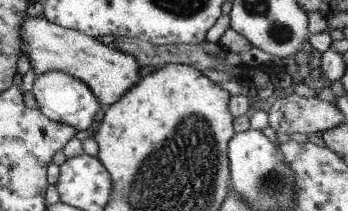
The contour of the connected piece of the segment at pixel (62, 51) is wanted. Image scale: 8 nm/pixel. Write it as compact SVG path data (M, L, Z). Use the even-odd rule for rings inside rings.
M43 16L41 18L25 17L21 27L21 52L25 49L28 53L30 69L35 76L46 73L50 70L64 72L77 80L80 80L96 98L96 101L102 107L108 107L117 102L132 86L135 86L142 77L140 77L139 63L128 53L121 52L112 45L102 44L98 40L88 37L75 29L66 29L50 22L47 22Z

